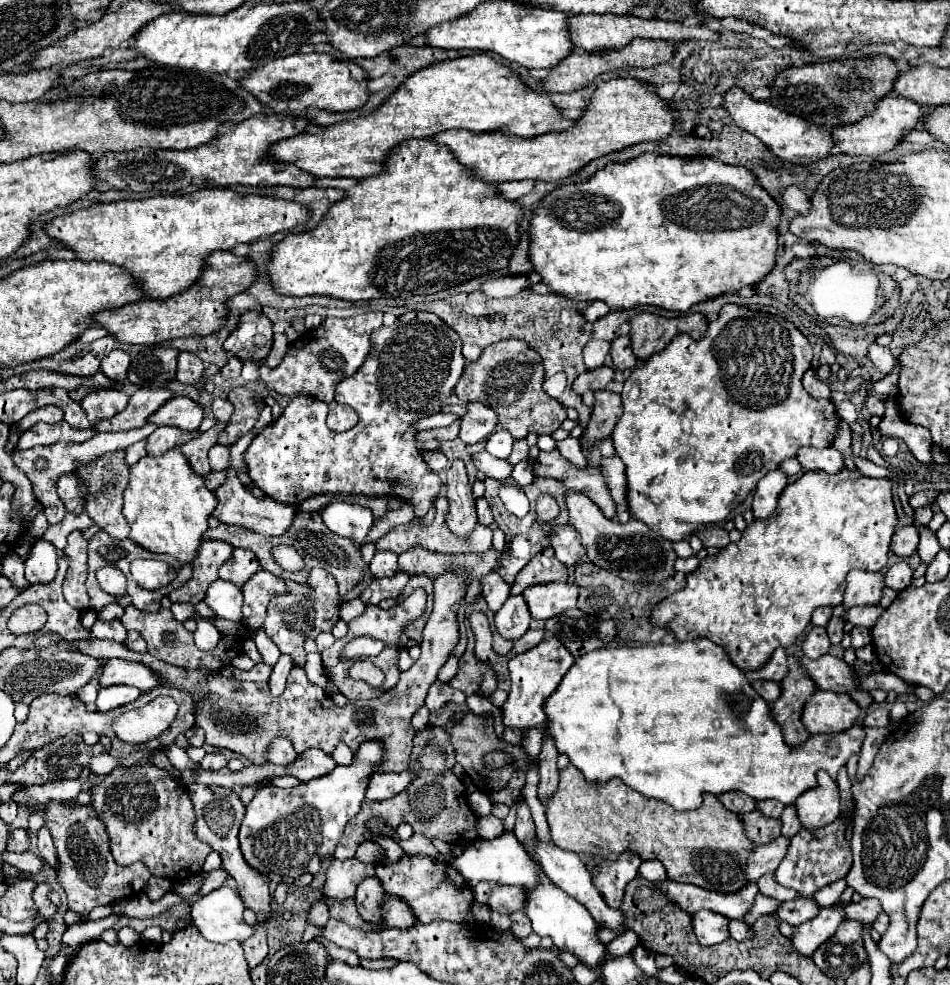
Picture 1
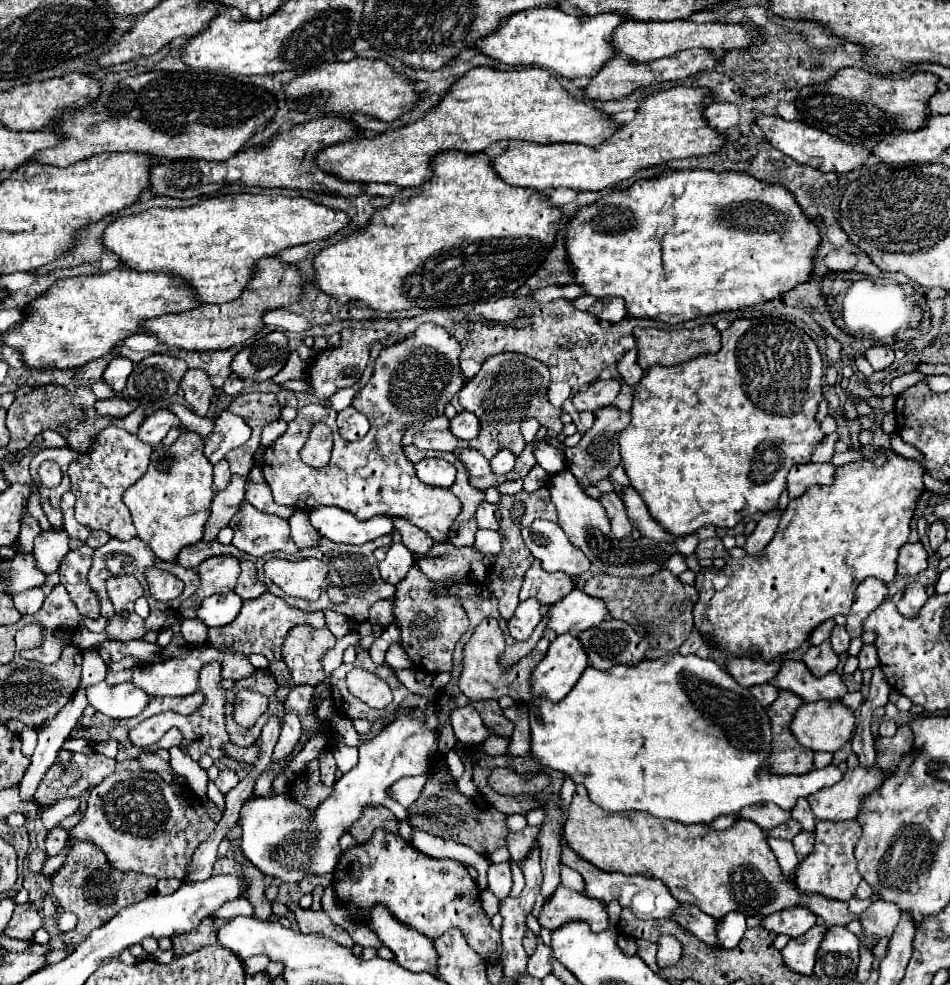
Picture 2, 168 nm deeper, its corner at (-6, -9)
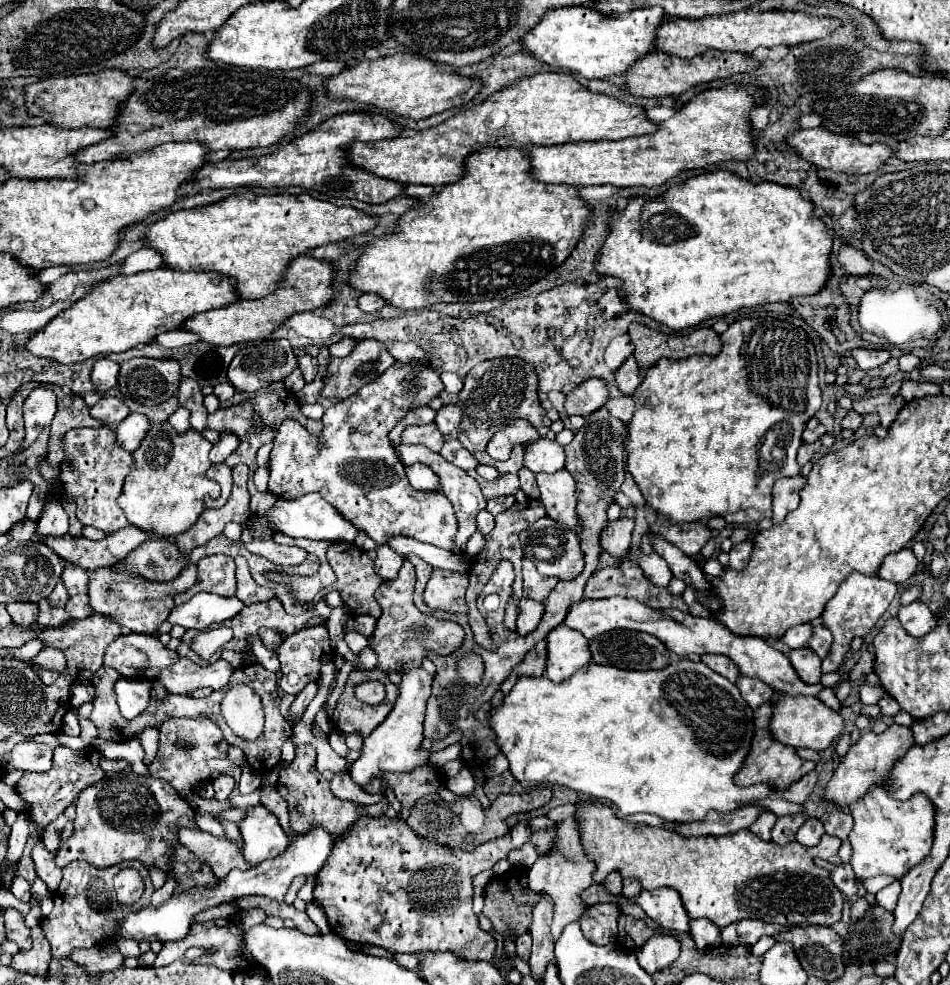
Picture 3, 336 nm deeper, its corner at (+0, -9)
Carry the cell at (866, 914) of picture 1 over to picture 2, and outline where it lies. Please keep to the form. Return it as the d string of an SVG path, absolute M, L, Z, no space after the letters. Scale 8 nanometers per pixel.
M577 786L573 802L567 812L563 836L565 836L565 842L581 858L589 860L597 868L601 868L605 872L623 872L623 874L651 872L655 878L659 878L669 888L669 892L675 900L699 906L705 914L713 916L715 920L721 920L729 912L743 912L745 916L769 916L769 914L785 910L785 908L807 908L817 918L823 918L823 922L829 928L845 926L853 920L853 914L847 910L847 902L801 892L795 886L795 876L781 872L777 858L765 840L765 832L757 824L747 822L747 820L737 820L731 828L717 832L703 824L687 826L681 822L649 816L645 812L629 812L629 814L627 812L621 812L621 814L605 812L603 808L599 808L597 804L591 802L585 788Z

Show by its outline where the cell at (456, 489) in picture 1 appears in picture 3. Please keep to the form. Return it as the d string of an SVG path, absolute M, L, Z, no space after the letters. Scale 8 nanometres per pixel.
M401 444L401 446L397 446L397 454L399 454L399 458L401 458L401 462L405 466L409 466L413 462L423 462L441 478L441 492L453 502L453 508L455 508L455 514L457 514L457 522L459 522L459 528L457 528L457 534L455 534L455 544L459 544L459 548L463 548L467 544L467 540L471 538L471 534L477 530L477 524L475 524L477 512L481 512L485 508L485 504L487 504L485 496L481 494L479 484L471 476L467 476L467 472L463 472L461 468L455 468L453 464L449 464L441 454L435 454L435 452L431 452L429 448L421 446L421 444L417 444L417 446Z

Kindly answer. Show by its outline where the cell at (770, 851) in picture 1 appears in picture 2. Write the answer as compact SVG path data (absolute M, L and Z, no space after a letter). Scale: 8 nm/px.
M799 832L793 840L793 846L795 846L795 852L799 858L805 858L813 850L813 844L815 844L813 832Z

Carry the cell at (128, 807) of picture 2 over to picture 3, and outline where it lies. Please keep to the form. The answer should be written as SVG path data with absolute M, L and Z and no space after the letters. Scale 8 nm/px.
M115 772L107 774L99 784L85 788L75 800L77 816L73 820L75 830L63 842L55 854L55 864L59 868L73 860L85 860L95 868L109 868L125 860L139 860L145 868L157 866L169 872L173 866L173 852L177 834L169 826L197 828L195 810L185 798L181 798L175 788L161 778L139 776L135 772Z

